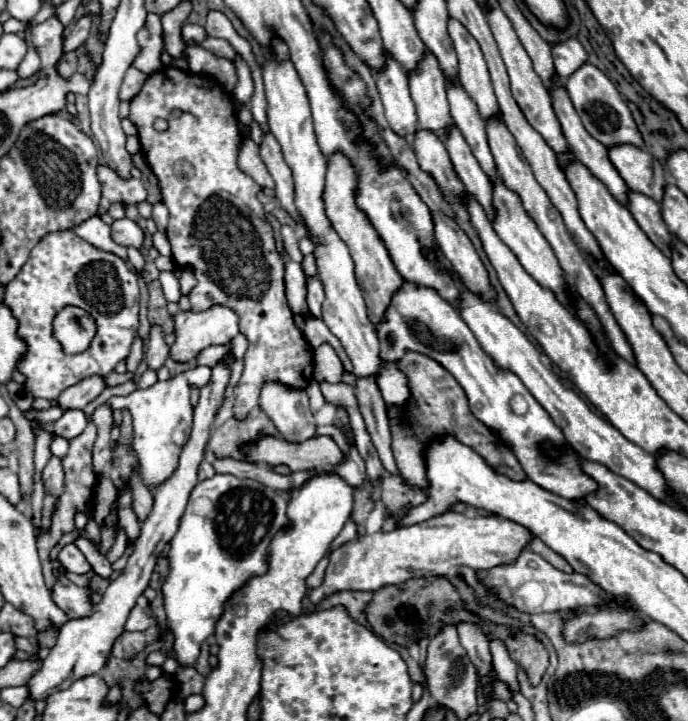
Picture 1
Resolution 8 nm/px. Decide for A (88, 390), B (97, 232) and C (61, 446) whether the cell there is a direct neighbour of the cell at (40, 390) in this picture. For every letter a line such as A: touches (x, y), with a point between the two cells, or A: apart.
A: touches (77, 382)
B: touches (97, 247)
C: apart

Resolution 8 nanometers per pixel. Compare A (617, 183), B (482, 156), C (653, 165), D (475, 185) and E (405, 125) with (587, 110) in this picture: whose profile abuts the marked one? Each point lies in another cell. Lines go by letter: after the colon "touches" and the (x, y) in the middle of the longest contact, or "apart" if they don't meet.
A: touches (581, 119)
B: apart
C: touches (627, 143)
D: apart
E: apart

